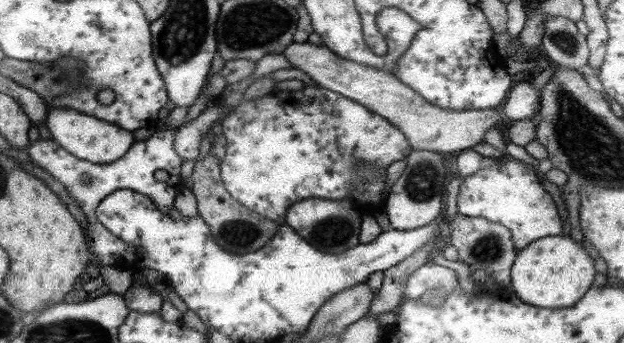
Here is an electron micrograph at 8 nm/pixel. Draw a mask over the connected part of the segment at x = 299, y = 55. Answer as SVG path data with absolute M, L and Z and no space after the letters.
M305 41L292 42L283 49L282 54L290 63L289 67L300 69L319 87L338 93L390 122L402 132L412 150L426 149L436 153L462 151L482 142L486 131L495 127L498 121L509 119L516 122L532 119L536 117L539 108L540 90L536 91L531 83L526 81L513 85L503 105L494 110L457 111L435 107L388 71L346 61L342 57L335 56L324 46L310 45Z

